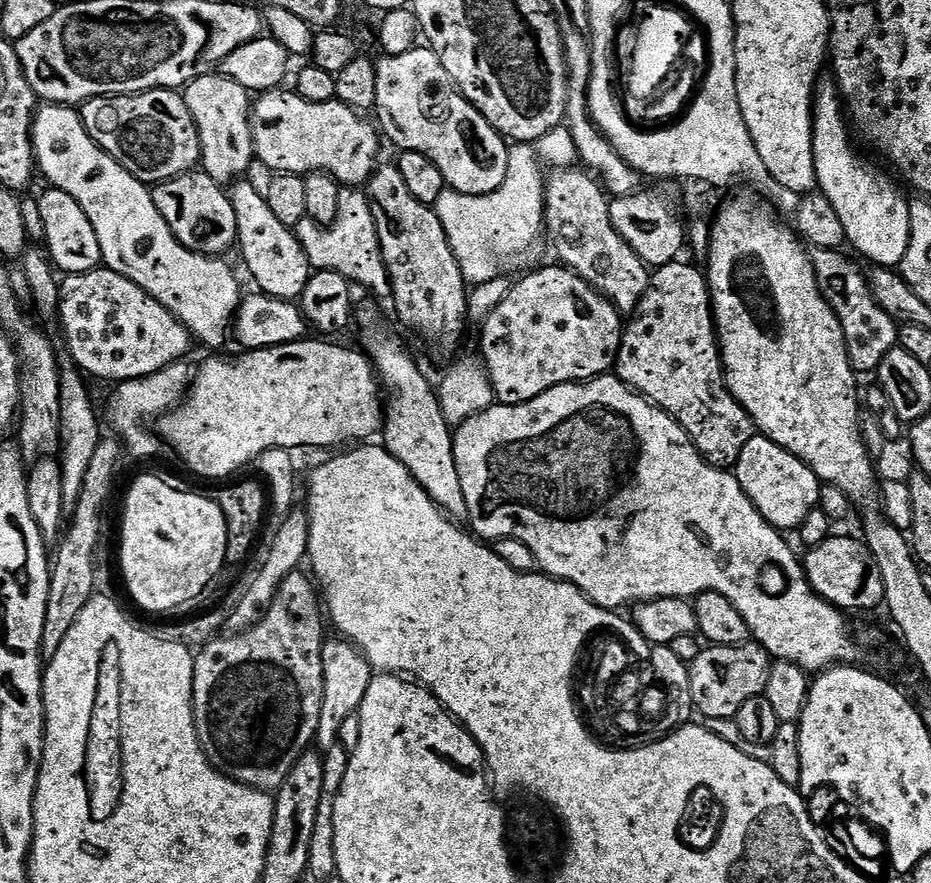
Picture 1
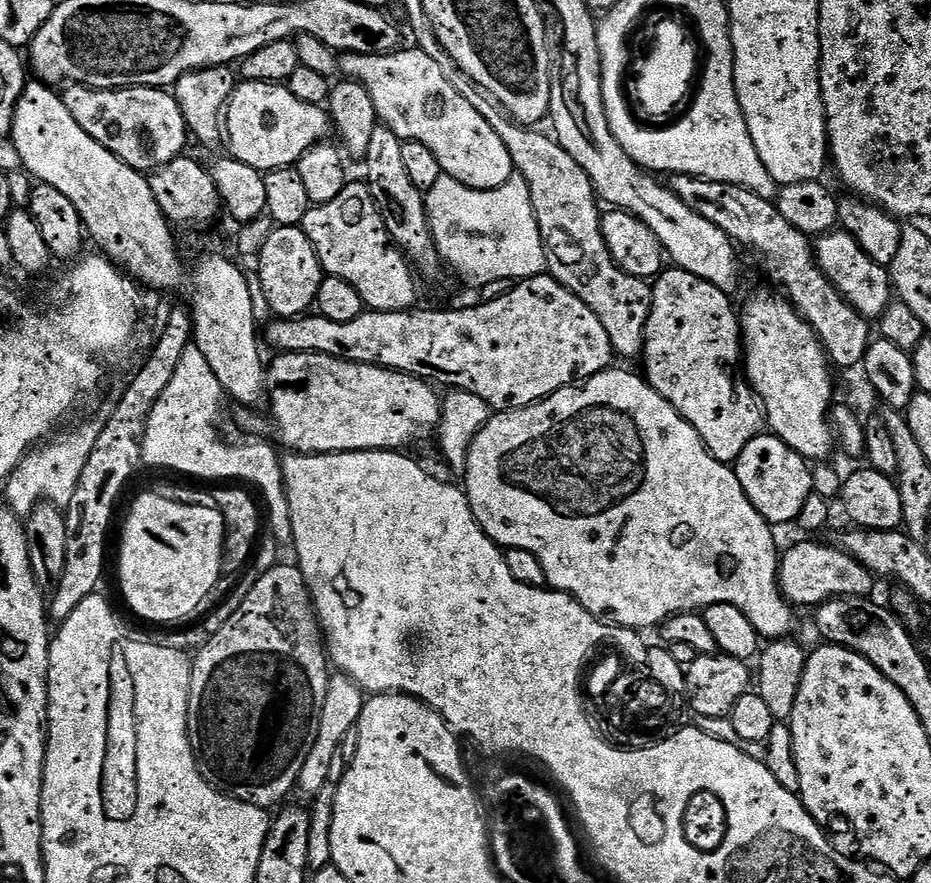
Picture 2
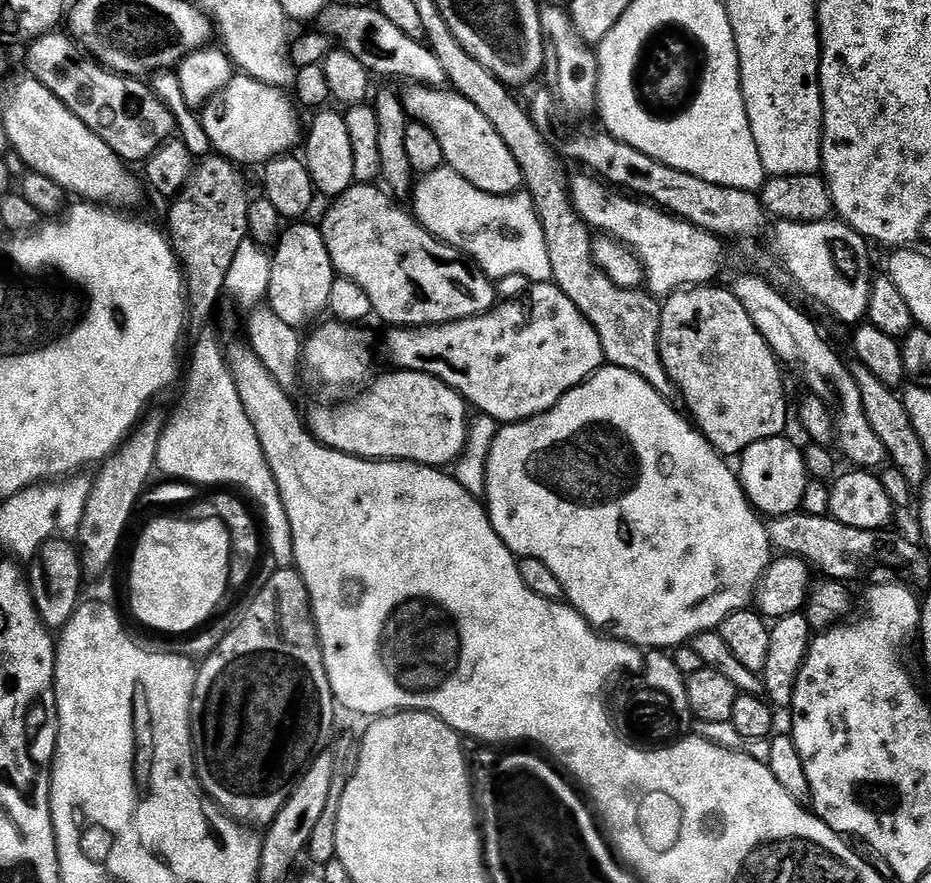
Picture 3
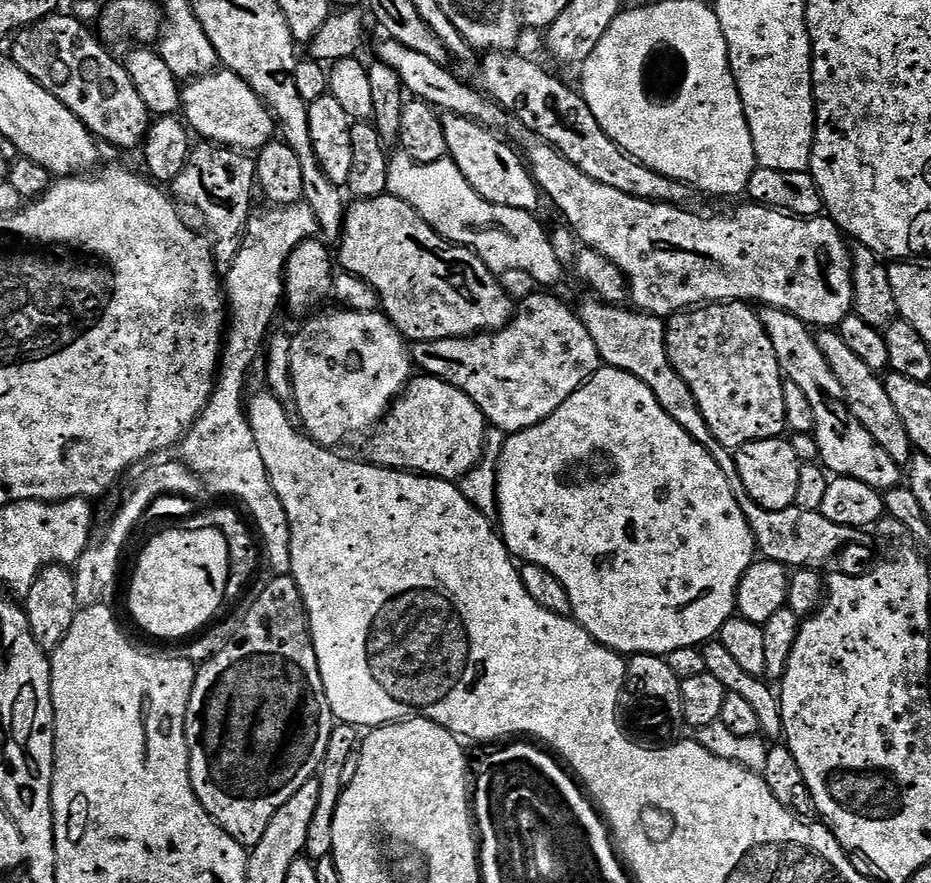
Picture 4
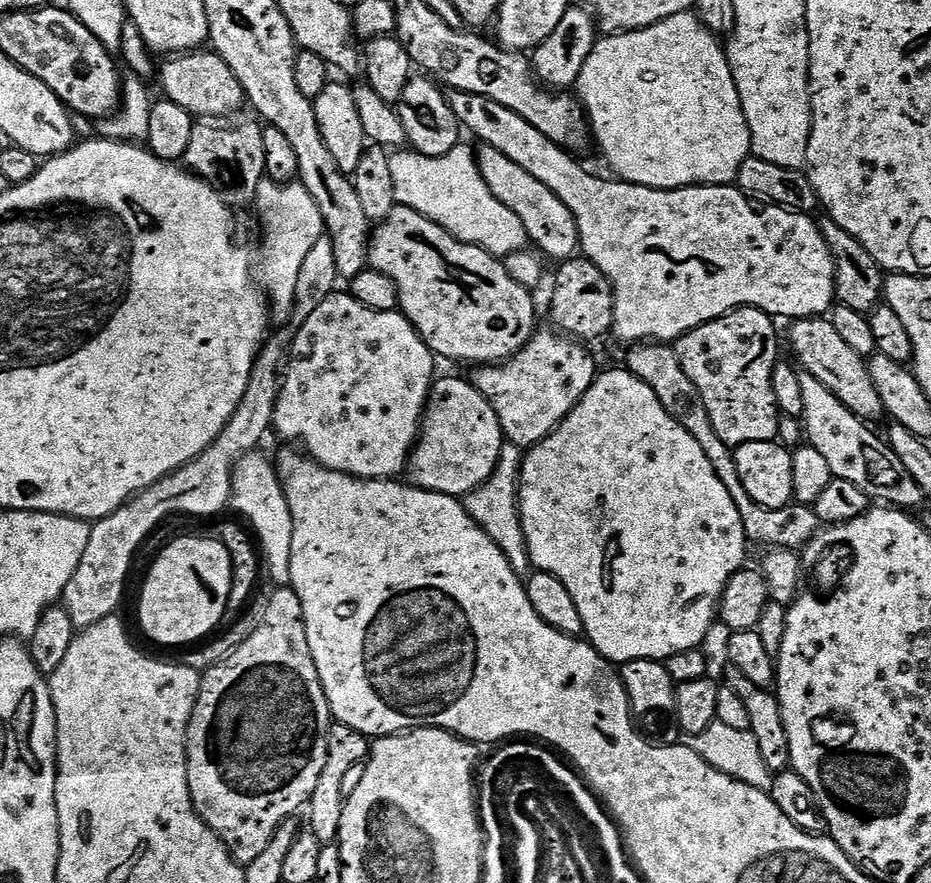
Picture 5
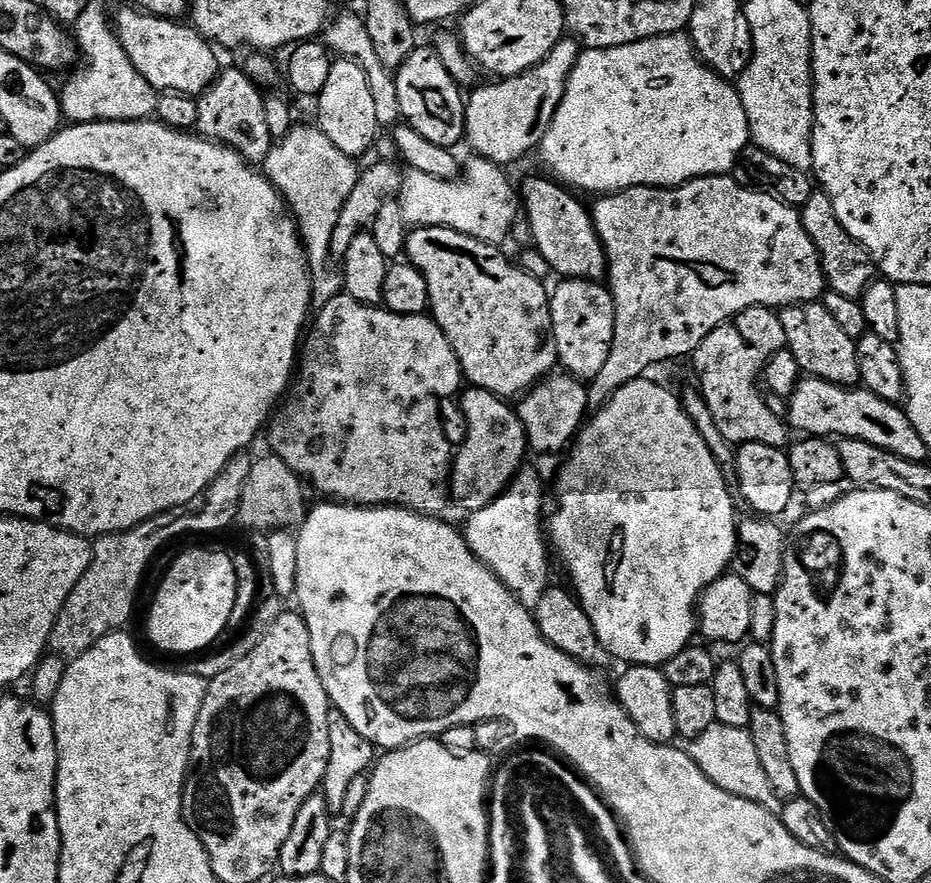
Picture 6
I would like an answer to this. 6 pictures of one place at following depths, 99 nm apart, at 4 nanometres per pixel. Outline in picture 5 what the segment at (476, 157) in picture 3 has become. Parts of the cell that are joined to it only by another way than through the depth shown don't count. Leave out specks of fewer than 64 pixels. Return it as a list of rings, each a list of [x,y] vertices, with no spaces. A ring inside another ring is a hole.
[[[481,147],[478,152],[478,163],[482,178],[486,178],[486,186],[490,186],[494,198],[498,198],[502,206],[510,206],[510,210],[514,210],[514,214],[522,218],[522,226],[526,226],[529,241],[535,244],[536,240],[535,247],[549,261],[550,259],[556,260],[555,262],[570,260],[580,252],[578,222],[574,222],[574,214],[566,210],[566,202],[562,202],[562,198],[558,198],[554,190],[546,190],[546,186],[542,186],[542,182],[534,178],[534,174],[526,174],[522,166],[510,162],[506,154],[493,148]]]

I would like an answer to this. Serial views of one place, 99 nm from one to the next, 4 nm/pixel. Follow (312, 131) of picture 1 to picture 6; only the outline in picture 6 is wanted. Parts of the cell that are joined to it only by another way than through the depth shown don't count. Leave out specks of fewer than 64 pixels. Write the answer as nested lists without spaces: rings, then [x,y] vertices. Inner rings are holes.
[[[129,6],[122,9],[117,16],[115,13],[114,27],[117,38],[122,42],[122,50],[126,50],[130,62],[134,62],[134,70],[138,70],[138,74],[142,74],[142,78],[146,78],[146,82],[150,82],[157,93],[181,92],[184,96],[199,97],[222,71],[222,63],[216,57],[217,49],[187,23],[164,20],[161,16],[151,16],[135,6]]]

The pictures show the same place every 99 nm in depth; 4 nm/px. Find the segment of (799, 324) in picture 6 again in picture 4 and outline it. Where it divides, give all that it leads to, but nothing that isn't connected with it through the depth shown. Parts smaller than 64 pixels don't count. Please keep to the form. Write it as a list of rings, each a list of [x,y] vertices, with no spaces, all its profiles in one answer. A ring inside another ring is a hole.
[[[821,331],[816,336],[816,345],[818,350],[822,350],[822,358],[826,358],[834,378],[838,378],[840,389],[844,392],[844,403],[848,405],[854,418],[858,418],[858,422],[866,426],[874,442],[878,442],[878,446],[882,446],[882,450],[886,450],[886,454],[890,454],[896,464],[907,465],[914,455],[912,439],[910,434],[906,434],[906,426],[902,426],[902,418],[898,418],[898,410],[894,410],[894,402],[890,402],[890,394],[886,394],[883,379],[877,372],[870,370],[866,362],[861,362],[858,354],[854,354],[854,350],[846,346],[846,342],[842,342],[839,331]]]

